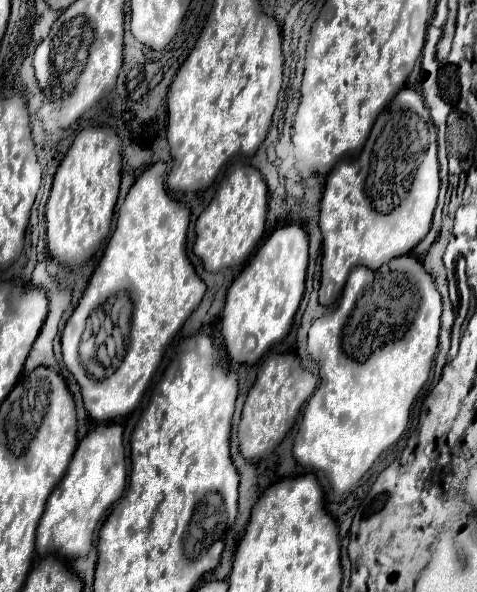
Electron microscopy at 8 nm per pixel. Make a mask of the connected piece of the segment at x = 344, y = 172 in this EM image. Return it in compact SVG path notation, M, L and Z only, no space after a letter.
M431 128L431 140L427 140L427 156L407 188L407 196L399 200L399 208L393 208L387 216L375 216L375 212L363 212L359 208L359 172L355 172L355 162L337 164L325 182L325 192L321 200L321 232L323 232L323 270L321 270L321 288L319 302L323 306L333 304L347 280L347 274L353 266L367 266L371 270L381 268L383 264L409 254L429 232L431 218L437 206L439 194L439 172L435 172L437 160L437 128Z

